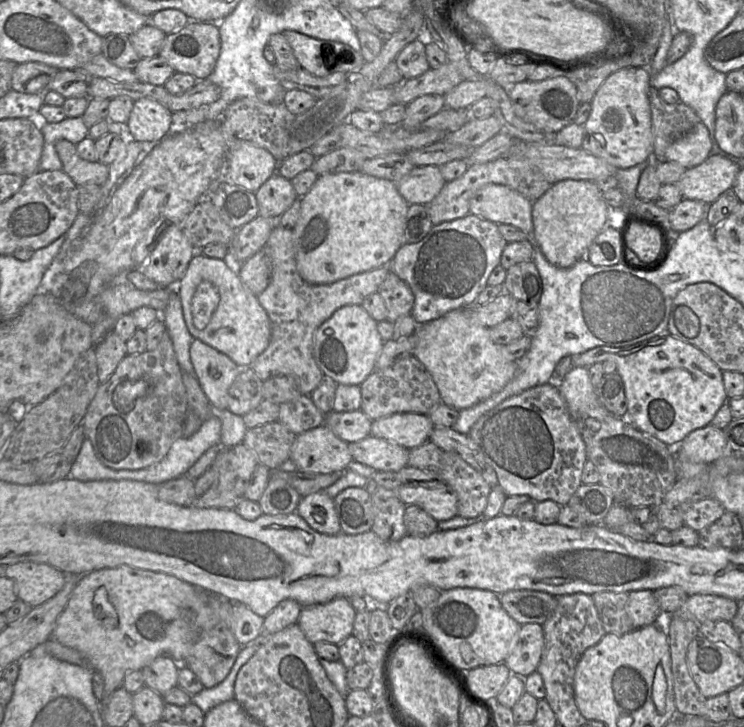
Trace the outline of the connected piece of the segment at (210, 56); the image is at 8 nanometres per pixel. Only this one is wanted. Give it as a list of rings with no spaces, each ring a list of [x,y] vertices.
[[[190,21],[181,30],[166,36],[159,55],[178,73],[206,80],[213,72],[220,54],[218,23]]]

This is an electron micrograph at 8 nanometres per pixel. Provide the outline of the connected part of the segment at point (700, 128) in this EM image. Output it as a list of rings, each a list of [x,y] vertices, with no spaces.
[[[699,121],[688,133],[667,148],[665,159],[690,169],[704,162],[711,155],[711,149],[712,141],[708,128]]]

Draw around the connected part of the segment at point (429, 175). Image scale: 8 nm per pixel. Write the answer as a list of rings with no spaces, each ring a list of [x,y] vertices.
[[[427,165],[414,167],[397,184],[397,188],[409,205],[428,205],[440,193],[445,184],[446,180],[440,167]]]

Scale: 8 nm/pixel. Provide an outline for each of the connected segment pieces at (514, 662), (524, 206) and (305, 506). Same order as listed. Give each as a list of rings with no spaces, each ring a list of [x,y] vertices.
[[[536,623],[523,624],[517,640],[504,663],[512,672],[526,678],[537,670],[544,648],[544,632],[542,625]]]
[[[500,184],[483,186],[470,202],[470,214],[496,224],[519,228],[532,239],[533,202],[518,191]]]
[[[323,490],[302,497],[296,512],[317,532],[329,535],[342,532],[334,499]]]

